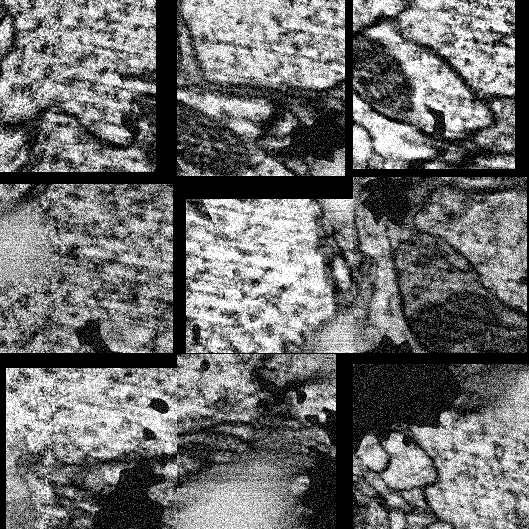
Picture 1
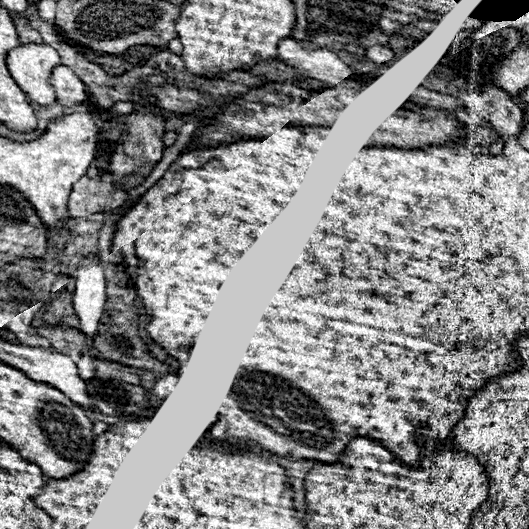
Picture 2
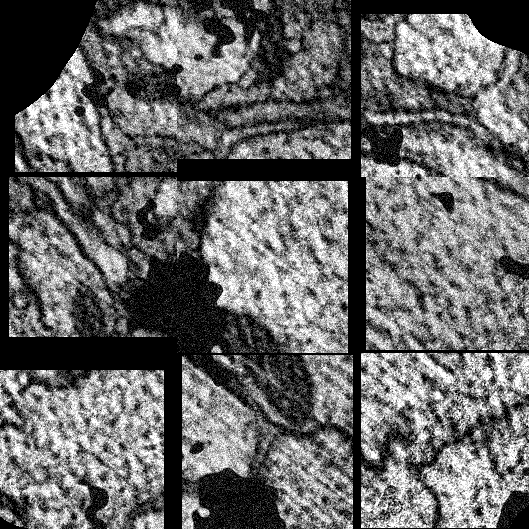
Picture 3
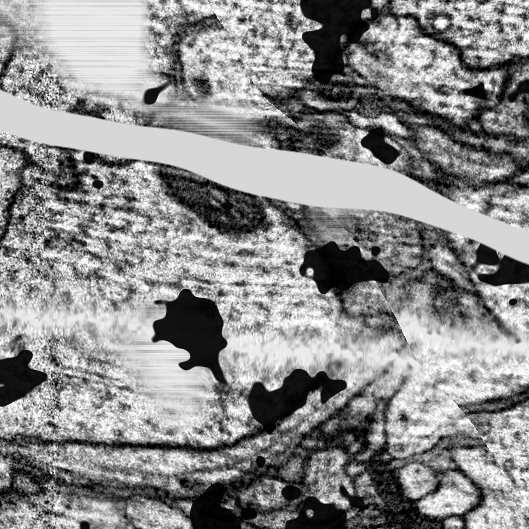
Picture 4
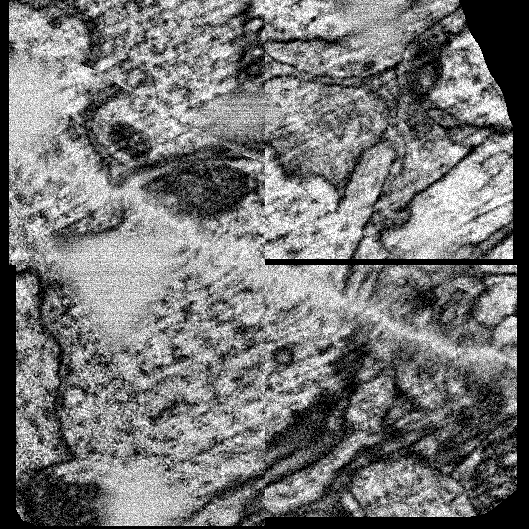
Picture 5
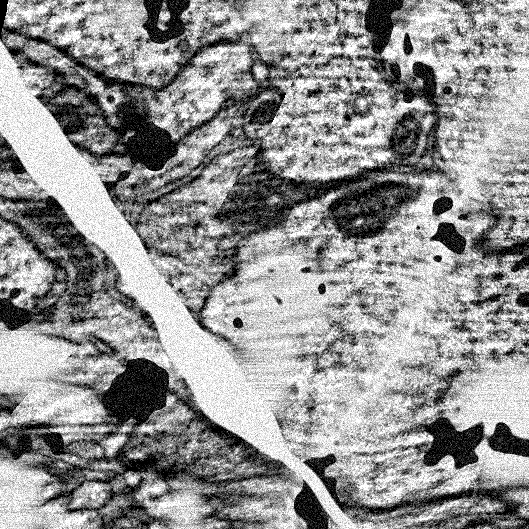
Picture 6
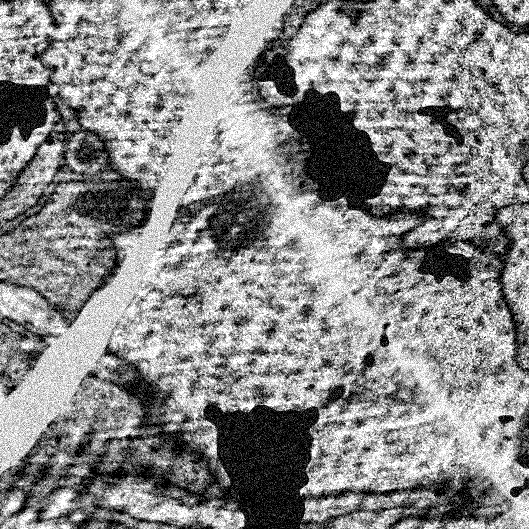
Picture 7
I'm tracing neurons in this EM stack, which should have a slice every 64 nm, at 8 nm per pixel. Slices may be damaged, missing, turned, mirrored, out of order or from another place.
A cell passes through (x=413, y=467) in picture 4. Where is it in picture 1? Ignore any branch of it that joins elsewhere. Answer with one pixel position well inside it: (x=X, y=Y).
(x=369, y=449)

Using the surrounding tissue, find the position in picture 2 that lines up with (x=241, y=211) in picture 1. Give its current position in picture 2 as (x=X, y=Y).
(x=263, y=359)

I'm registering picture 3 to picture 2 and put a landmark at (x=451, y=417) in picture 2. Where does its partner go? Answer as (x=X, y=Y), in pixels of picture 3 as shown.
(x=430, y=450)

